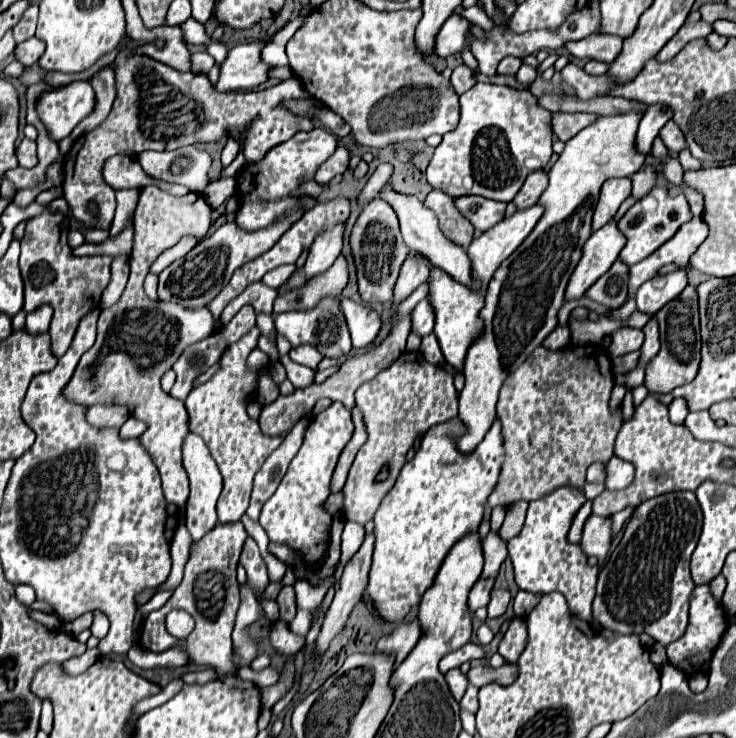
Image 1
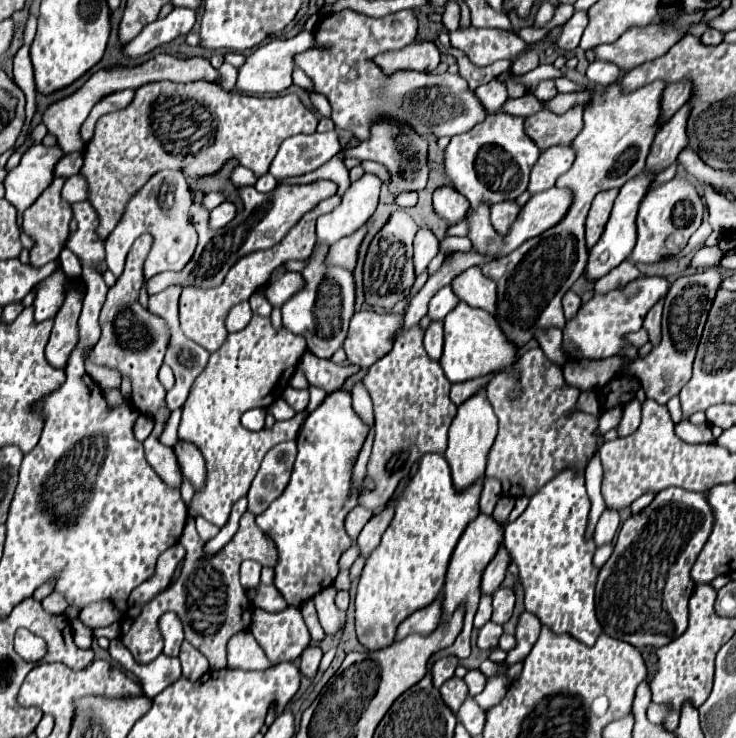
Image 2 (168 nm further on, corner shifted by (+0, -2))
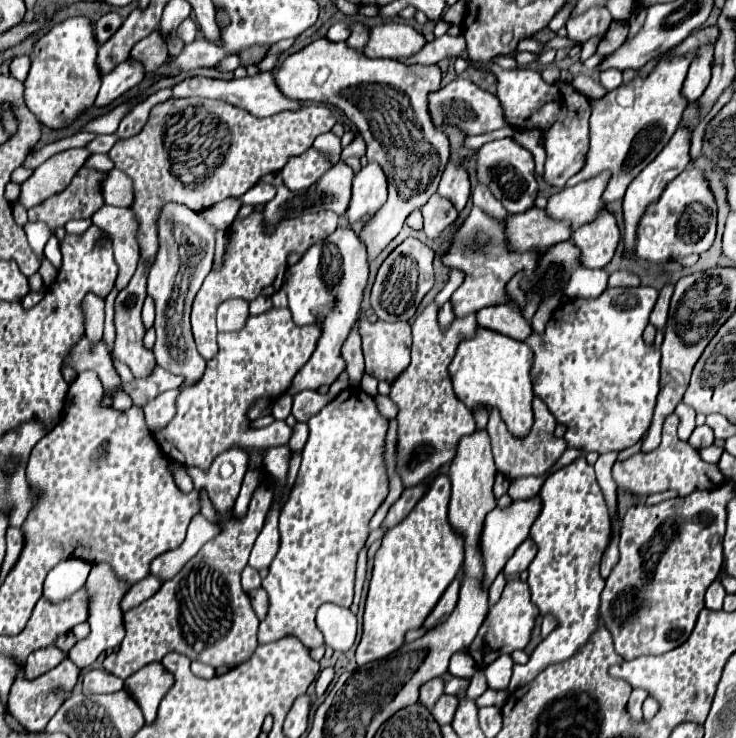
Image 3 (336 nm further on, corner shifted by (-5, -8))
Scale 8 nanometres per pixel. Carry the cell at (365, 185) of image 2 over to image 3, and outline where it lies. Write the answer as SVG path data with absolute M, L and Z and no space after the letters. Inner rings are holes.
M369 163L353 179L353 195L345 211L347 225L351 229L357 229L359 221L363 221L363 217L367 215L373 217L379 211L379 207L383 207L385 199L387 199L385 173L377 163Z

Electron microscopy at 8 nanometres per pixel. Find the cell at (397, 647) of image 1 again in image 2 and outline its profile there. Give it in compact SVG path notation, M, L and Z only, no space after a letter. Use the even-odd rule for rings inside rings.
M438 597L434 603L430 603L424 609L418 609L412 613L408 619L404 619L398 627L396 641L404 639L410 633L420 633L420 635L430 635L442 621L442 597Z

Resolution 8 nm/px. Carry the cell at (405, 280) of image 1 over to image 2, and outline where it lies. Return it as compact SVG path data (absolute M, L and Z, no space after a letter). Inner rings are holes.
M428 225L420 227L414 239L414 267L416 267L416 275L420 275L428 263L432 261L432 257L438 253L438 239L434 237L434 233L430 231Z

